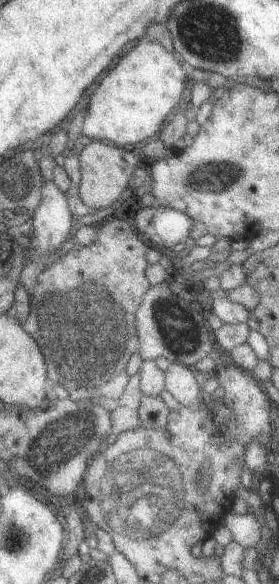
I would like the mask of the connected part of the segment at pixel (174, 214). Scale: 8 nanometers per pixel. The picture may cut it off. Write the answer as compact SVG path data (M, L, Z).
M143 206L134 217L136 232L148 242L171 249L176 243L183 243L188 237L193 221L180 210L162 206Z

